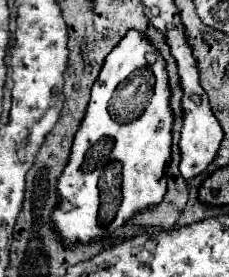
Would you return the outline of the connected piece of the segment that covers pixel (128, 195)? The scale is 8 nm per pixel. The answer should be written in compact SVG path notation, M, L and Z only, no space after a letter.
M128 32L104 60L66 170L58 176L58 196L74 208L56 208L50 224L66 248L100 240L106 236L104 232L112 234L140 210L162 202L172 144L168 100L170 88L162 56L140 32Z

